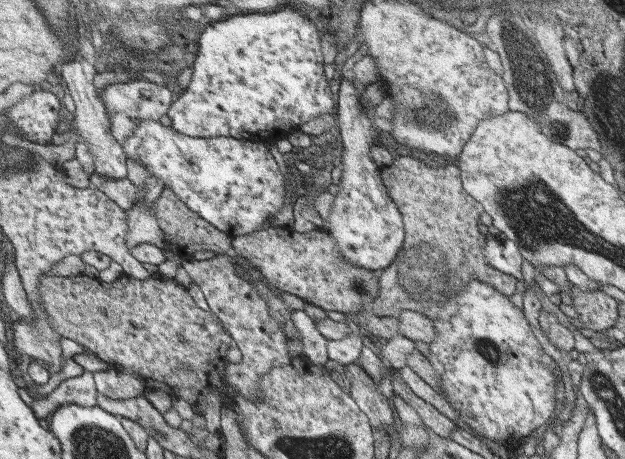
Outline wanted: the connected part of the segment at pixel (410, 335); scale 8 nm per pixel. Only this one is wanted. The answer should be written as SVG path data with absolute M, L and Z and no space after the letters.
M404 310L396 316L398 331L401 336L412 341L430 343L437 337L437 323L428 315L418 314L413 311Z

